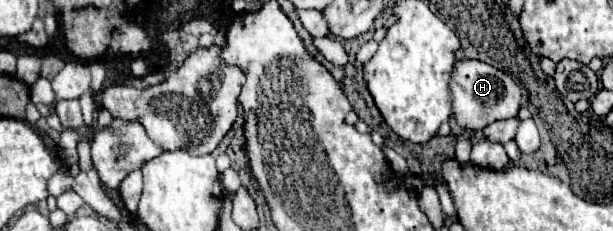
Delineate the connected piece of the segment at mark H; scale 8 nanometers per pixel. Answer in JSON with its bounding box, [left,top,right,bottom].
[451,61,521,129]

